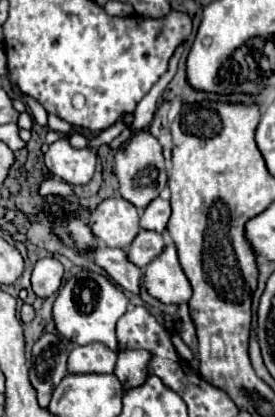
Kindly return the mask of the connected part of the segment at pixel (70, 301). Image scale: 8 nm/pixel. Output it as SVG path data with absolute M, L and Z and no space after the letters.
M79 271L65 285L59 289L57 299L53 303L53 321L55 329L75 345L89 345L89 343L103 343L111 351L119 351L115 325L125 315L129 299L125 293L115 287L105 275L95 271Z

